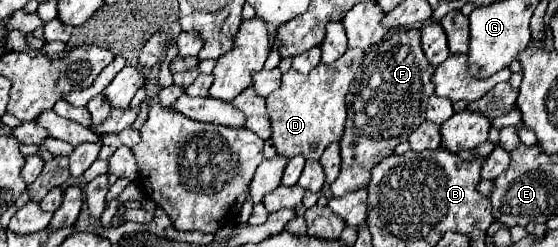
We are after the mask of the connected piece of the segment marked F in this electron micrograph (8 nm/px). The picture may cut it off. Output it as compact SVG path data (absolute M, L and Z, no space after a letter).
M417 27L401 29L365 53L363 69L355 73L347 93L347 123L339 141L343 161L339 177L331 183L333 197L367 187L371 169L381 159L393 155L395 147L407 141L409 133L425 121L423 105L435 89L431 85L431 73L433 65L421 49L421 29Z

